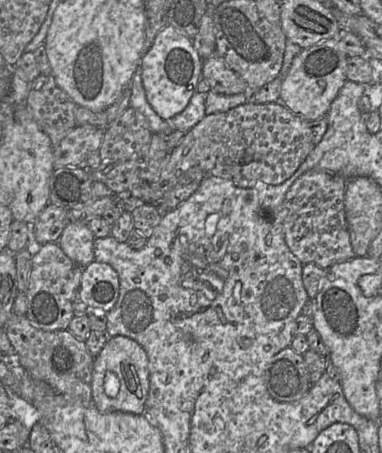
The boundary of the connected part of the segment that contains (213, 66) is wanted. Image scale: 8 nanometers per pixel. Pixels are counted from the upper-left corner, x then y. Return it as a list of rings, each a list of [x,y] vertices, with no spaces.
[[[216,53],[203,60],[202,77],[208,82],[211,91],[222,95],[244,93],[247,86]]]

